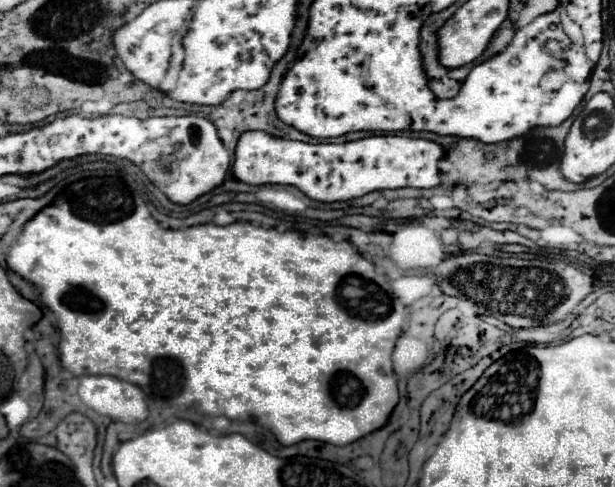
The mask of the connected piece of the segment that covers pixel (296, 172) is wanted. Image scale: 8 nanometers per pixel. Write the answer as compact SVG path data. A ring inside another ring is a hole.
M264 131L242 133L236 155L234 175L248 185L292 185L306 197L322 203L350 201L382 189L432 188L440 185L438 161L444 149L426 139L406 139L400 135L374 135L350 143L302 143L272 137Z

